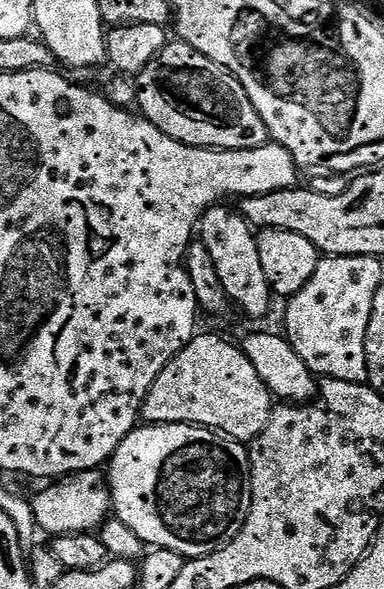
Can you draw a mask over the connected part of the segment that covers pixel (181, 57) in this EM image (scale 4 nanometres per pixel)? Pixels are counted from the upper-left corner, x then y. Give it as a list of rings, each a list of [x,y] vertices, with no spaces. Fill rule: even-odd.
[[[173,39],[165,44],[163,51],[151,63],[147,63],[147,67],[143,67],[141,73],[136,74],[135,84],[138,88],[136,108],[139,110],[140,116],[144,117],[146,121],[149,121],[155,127],[159,127],[159,131],[163,131],[168,137],[175,139],[179,143],[193,145],[197,149],[254,149],[255,147],[263,147],[270,144],[269,131],[263,123],[259,111],[255,111],[255,103],[251,103],[251,99],[247,95],[243,83],[239,83],[237,76],[227,67],[223,67],[219,63],[212,61],[207,55],[195,51],[195,47],[191,47],[183,40]]]

